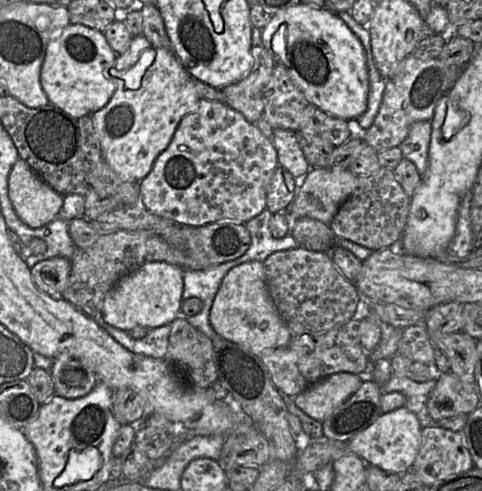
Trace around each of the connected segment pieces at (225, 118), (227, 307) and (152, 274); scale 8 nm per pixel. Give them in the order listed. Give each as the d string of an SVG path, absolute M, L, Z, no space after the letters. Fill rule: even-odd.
M200 99L197 110L181 120L168 147L156 158L149 174L139 182L140 201L151 213L184 225L203 226L219 221L232 221L245 224L267 209L269 186L278 166L278 154L272 140L268 139L255 123L249 122L240 112L232 109L224 102Z
M261 261L245 262L228 271L214 298L209 321L221 337L257 356L265 349L286 345L293 335L269 294Z
M162 261L146 262L124 275L107 293L102 308L106 323L130 332L137 326L153 329L171 324L181 315L184 269Z

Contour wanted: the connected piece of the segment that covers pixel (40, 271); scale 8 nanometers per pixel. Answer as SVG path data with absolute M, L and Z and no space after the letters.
M53 257L36 263L31 269L31 276L36 286L55 299L62 299L67 286L71 260Z

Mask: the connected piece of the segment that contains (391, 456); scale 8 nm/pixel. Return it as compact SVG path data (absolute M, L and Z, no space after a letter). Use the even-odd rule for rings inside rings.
M406 407L382 413L370 426L343 443L345 453L358 455L367 465L389 473L403 475L411 470L421 446L422 426L416 415Z

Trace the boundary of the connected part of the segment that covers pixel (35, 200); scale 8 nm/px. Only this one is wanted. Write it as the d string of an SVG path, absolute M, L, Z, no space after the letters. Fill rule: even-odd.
M19 158L8 177L9 198L19 218L31 228L41 228L59 217L63 197Z

